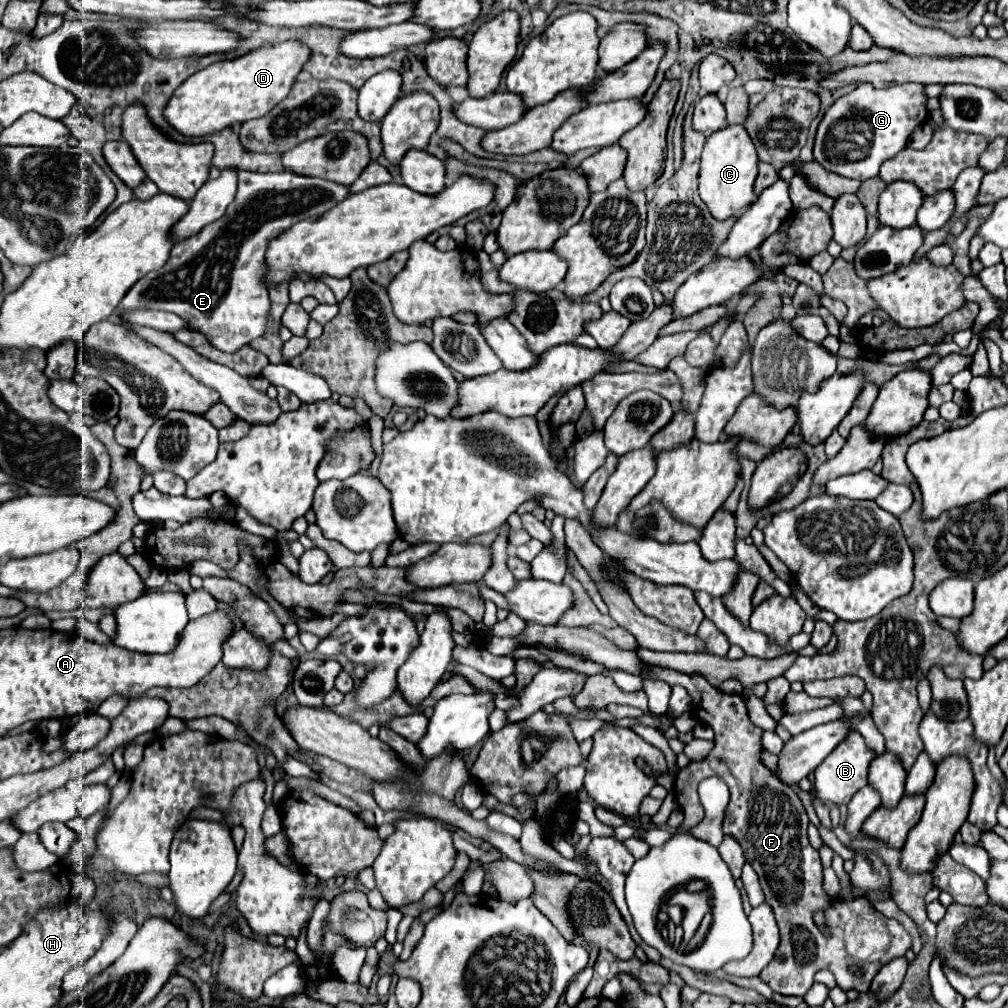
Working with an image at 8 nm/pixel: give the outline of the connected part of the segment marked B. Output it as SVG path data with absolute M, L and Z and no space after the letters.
M852 733L852 737L846 737L844 743L840 743L824 761L820 767L814 771L814 789L816 789L816 799L820 803L836 803L836 805L846 805L852 795L862 789L868 781L868 765L876 757L872 749L864 745L864 739L858 733Z

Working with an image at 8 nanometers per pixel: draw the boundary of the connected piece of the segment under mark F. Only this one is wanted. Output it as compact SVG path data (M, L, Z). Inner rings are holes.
M638 659L638 663L640 663L640 677L652 677L652 679L656 677L670 685L686 687L686 691L692 697L694 715L706 725L710 725L714 731L716 747L712 749L710 757L712 759L716 757L728 765L728 773L720 777L730 789L730 805L726 809L722 829L724 833L734 835L736 841L740 841L746 861L758 873L762 891L766 895L768 905L772 905L774 909L776 923L780 927L780 937L782 937L774 959L764 967L760 977L776 993L804 997L804 993L808 993L808 989L814 983L816 971L830 969L836 977L836 983L844 991L848 989L856 989L858 993L868 991L880 967L904 955L912 947L912 939L896 919L884 919L892 937L892 945L884 953L884 961L852 965L854 959L848 955L844 945L844 927L848 921L864 913L864 899L860 897L854 903L846 903L846 905L830 903L832 909L828 913L826 907L830 897L826 895L822 887L820 855L808 841L810 821L808 821L806 809L800 797L796 795L796 791L760 761L760 755L764 751L762 747L764 731L750 721L744 697L718 691L700 673L680 673L670 667L646 663L642 659ZM818 911L826 911L824 917L826 917L830 935L824 935L814 923L814 913Z

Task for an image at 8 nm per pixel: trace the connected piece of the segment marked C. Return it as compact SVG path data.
M726 125L724 129L714 131L706 137L706 145L702 151L702 167L700 167L700 197L708 205L710 213L716 219L740 217L740 213L750 205L754 195L754 181L758 175L758 153L744 125Z

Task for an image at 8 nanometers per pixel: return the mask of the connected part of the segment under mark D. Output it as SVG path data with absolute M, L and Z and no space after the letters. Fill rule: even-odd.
M290 39L274 45L262 45L236 59L216 61L190 75L180 89L176 89L164 115L174 129L188 137L202 137L224 127L238 127L244 121L264 117L290 93L296 83L296 75L308 59L308 45Z

